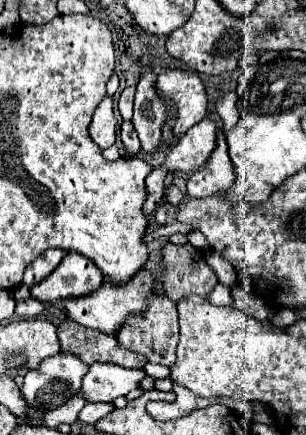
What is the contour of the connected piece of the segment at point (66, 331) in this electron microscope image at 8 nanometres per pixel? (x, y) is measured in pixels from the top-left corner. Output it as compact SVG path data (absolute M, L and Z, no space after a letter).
M75 321L61 323L57 335L61 341L61 351L79 355L87 365L93 365L95 361L103 361L129 369L143 369L143 365L147 363L143 355L123 349L117 343L115 335L97 333L95 329L87 329Z

